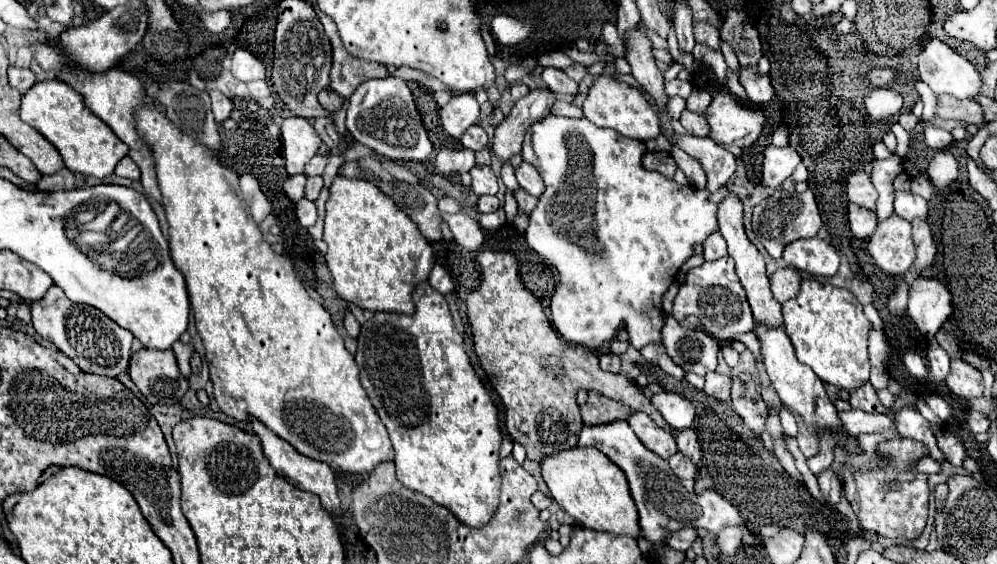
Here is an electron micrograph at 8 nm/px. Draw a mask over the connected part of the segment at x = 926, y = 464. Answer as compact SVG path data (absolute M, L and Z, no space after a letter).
M930 456L922 457L916 464L916 469L924 474L940 474L942 466Z

